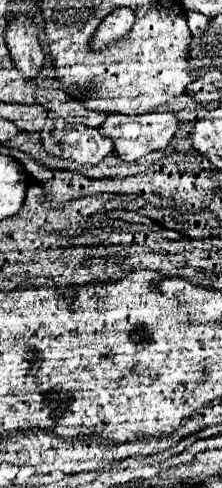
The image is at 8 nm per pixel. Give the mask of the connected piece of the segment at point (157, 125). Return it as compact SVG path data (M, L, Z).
M151 112L151 114L109 114L107 120L99 126L101 134L111 138L115 142L115 152L125 160L125 162L135 162L143 156L147 156L149 152L155 150L165 150L177 128L179 122L175 118L173 112Z

